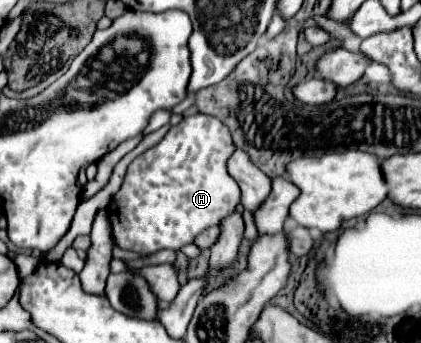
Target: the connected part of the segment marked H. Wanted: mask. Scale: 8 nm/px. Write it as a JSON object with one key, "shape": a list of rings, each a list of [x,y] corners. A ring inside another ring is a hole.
{"shape":[[[204,113],[184,117],[158,145],[150,147],[130,163],[120,191],[106,207],[114,243],[124,251],[152,255],[160,249],[180,249],[182,245],[192,243],[194,237],[202,233],[202,229],[218,225],[218,221],[228,217],[230,211],[234,211],[240,203],[240,189],[226,173],[226,161],[234,149],[236,147],[232,143],[230,131],[218,117]]]}

